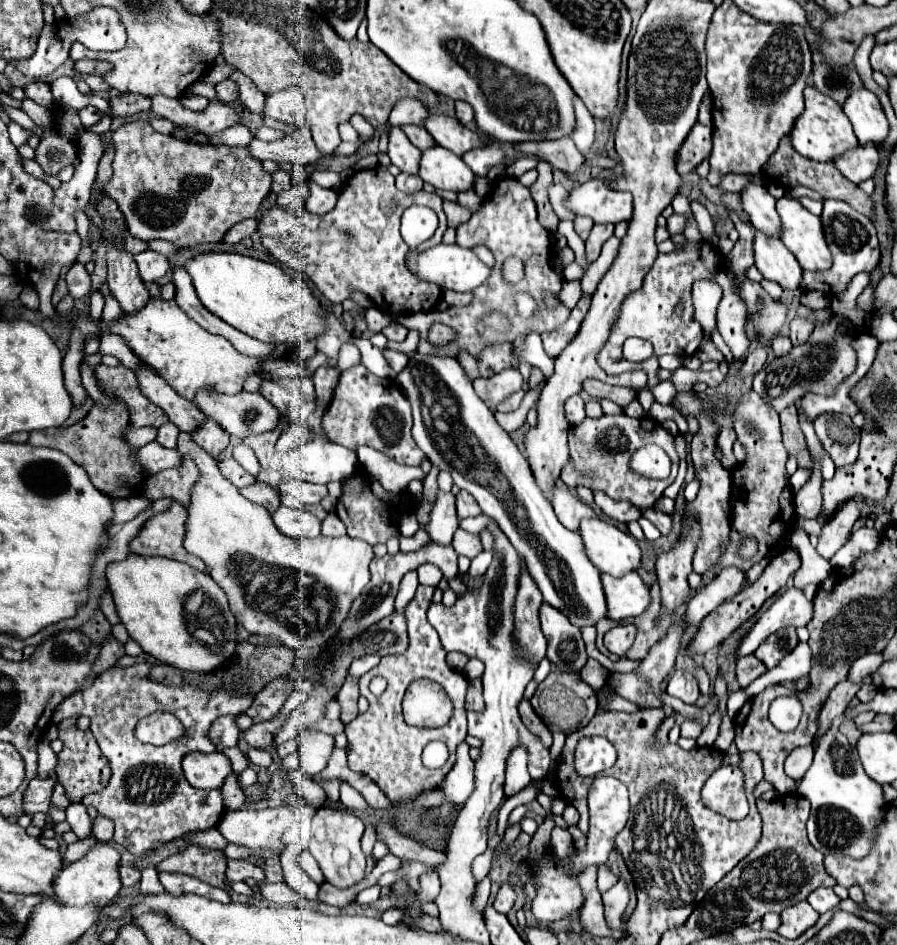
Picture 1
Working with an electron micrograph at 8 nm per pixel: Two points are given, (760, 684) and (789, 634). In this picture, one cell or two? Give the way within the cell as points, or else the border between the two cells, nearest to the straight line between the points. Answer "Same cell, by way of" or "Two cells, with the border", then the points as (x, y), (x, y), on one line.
Two cells, with the border (768, 670), (777, 667), (777, 665), (779, 665), (779, 663), (800, 643)

